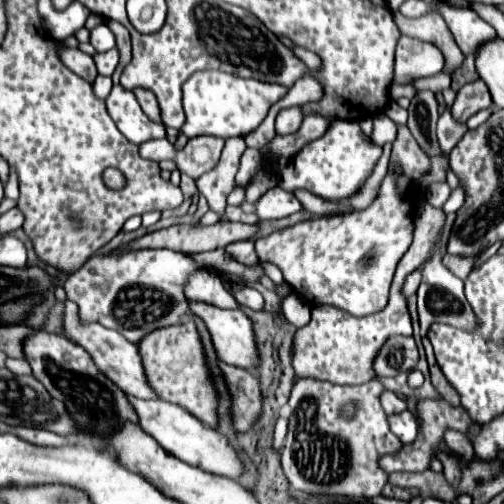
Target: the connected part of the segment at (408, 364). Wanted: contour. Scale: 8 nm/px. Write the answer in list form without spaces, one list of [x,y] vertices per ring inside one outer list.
[[[393,336],[381,348],[373,368],[377,376],[397,376],[401,372],[413,370],[417,360],[419,360],[419,352],[415,340],[407,336]]]

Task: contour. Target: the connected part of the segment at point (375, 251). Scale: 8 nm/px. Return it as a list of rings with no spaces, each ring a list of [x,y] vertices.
[[[385,176],[377,200],[367,210],[307,220],[255,240],[259,260],[279,266],[293,292],[313,304],[335,306],[357,318],[381,312],[395,268],[413,238],[413,200],[401,198],[395,182],[397,178]]]

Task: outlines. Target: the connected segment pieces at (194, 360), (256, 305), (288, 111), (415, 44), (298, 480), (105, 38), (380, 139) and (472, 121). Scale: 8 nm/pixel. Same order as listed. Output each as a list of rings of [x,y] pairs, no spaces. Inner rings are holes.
[[[187,322],[179,326],[159,328],[157,332],[151,332],[145,336],[145,340],[141,340],[139,350],[141,350],[147,380],[155,388],[155,392],[163,400],[183,406],[207,426],[217,428],[219,392],[215,388],[213,376],[207,364],[207,354],[205,354],[205,348],[203,348],[203,342],[195,324]]]
[[[249,286],[243,288],[243,290],[239,290],[239,292],[235,292],[235,298],[237,298],[239,304],[243,304],[243,306],[247,306],[247,308],[263,310],[263,296],[261,296],[257,290],[249,288]]]
[[[297,106],[293,108],[285,108],[277,114],[277,120],[275,120],[275,130],[277,134],[291,134],[291,132],[297,132],[299,126],[303,122],[303,116],[299,112]]]
[[[401,36],[395,52],[395,84],[410,84],[419,76],[433,76],[443,70],[445,58],[441,50],[419,38]]]
[[[301,378],[295,382],[289,396],[291,418],[289,418],[287,442],[285,448],[281,450],[281,466],[285,470],[289,484],[295,490],[313,496],[363,496],[363,498],[373,498],[383,492],[389,474],[385,474],[385,470],[379,466],[379,458],[385,454],[395,454],[403,448],[403,442],[391,432],[387,414],[379,402],[383,390],[385,386],[375,378],[361,386],[339,386],[315,378]],[[349,400],[359,402],[359,412],[355,414],[353,420],[345,420],[337,414],[337,408]]]
[[[99,24],[97,28],[91,30],[91,44],[95,46],[97,52],[107,52],[115,48],[115,36],[105,24]]]
[[[377,114],[371,140],[379,146],[383,146],[386,143],[393,143],[395,138],[397,138],[397,126],[385,114]]]
[[[485,108],[485,110],[477,112],[477,114],[473,114],[473,116],[467,120],[467,128],[469,128],[469,130],[473,130],[473,128],[481,126],[481,124],[491,116],[491,114],[493,114],[493,108]]]

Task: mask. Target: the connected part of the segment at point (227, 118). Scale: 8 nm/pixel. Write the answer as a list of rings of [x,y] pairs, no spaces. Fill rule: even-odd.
[[[205,70],[193,74],[183,84],[183,110],[185,110],[185,124],[181,132],[187,138],[195,136],[245,136],[247,132],[255,130],[267,116],[271,104],[275,104],[281,96],[285,96],[287,88],[279,84],[267,84],[259,80],[245,80],[233,74],[225,74],[219,70]],[[219,106],[221,106],[221,122],[219,122]],[[231,122],[231,126],[227,126]]]

